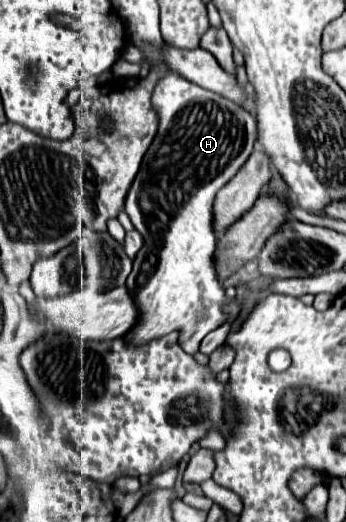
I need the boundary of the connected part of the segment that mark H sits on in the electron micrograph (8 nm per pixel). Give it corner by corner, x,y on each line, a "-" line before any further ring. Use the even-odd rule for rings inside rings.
176,72
166,74
158,82
152,102
160,116
160,128
124,202
134,228
144,236
144,246
136,254
132,272
126,280
128,294
138,308
138,322
124,334
124,338
128,338
128,344
132,342
130,346
144,346
154,338
180,330
180,346
188,354
196,354
202,338
224,322
222,306
226,304
226,296
212,262
216,248
216,234
212,230
214,196
248,160
256,142
256,120
236,102
204,90

